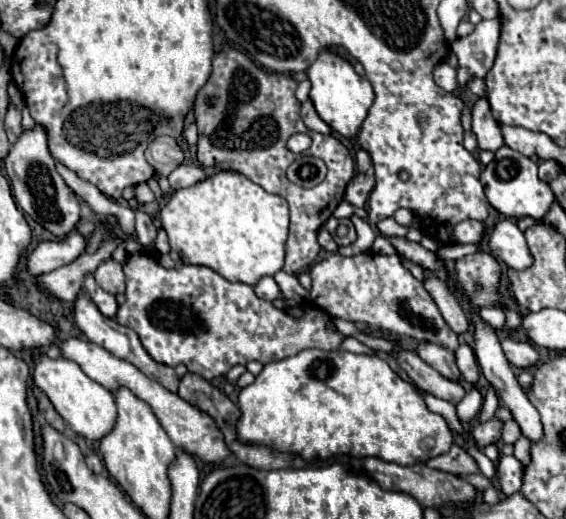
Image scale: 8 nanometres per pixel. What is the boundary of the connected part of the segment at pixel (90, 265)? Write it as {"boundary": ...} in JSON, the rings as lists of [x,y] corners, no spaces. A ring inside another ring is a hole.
{"boundary":[[[110,235],[108,241],[104,241],[104,245],[100,245],[100,249],[96,249],[96,253],[82,253],[74,263],[64,265],[56,271],[50,271],[46,275],[40,275],[40,285],[54,297],[62,299],[62,301],[74,301],[76,295],[82,291],[82,283],[84,277],[88,273],[94,273],[96,267],[108,259],[112,259],[114,249],[122,243],[122,237],[118,235]]]}

